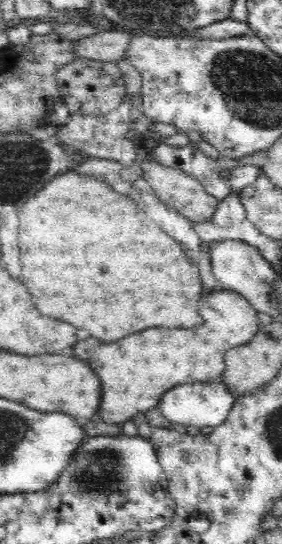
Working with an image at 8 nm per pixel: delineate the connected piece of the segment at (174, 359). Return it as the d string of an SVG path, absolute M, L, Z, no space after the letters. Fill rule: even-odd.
M217 289L199 308L203 324L197 332L179 332L171 328L149 328L111 344L87 338L77 342L70 354L87 362L99 377L101 385L100 412L96 418L109 425L122 425L133 420L136 414L158 406L163 392L191 382L205 382L220 378L226 368L225 352L245 344L257 334L257 311L237 291Z

